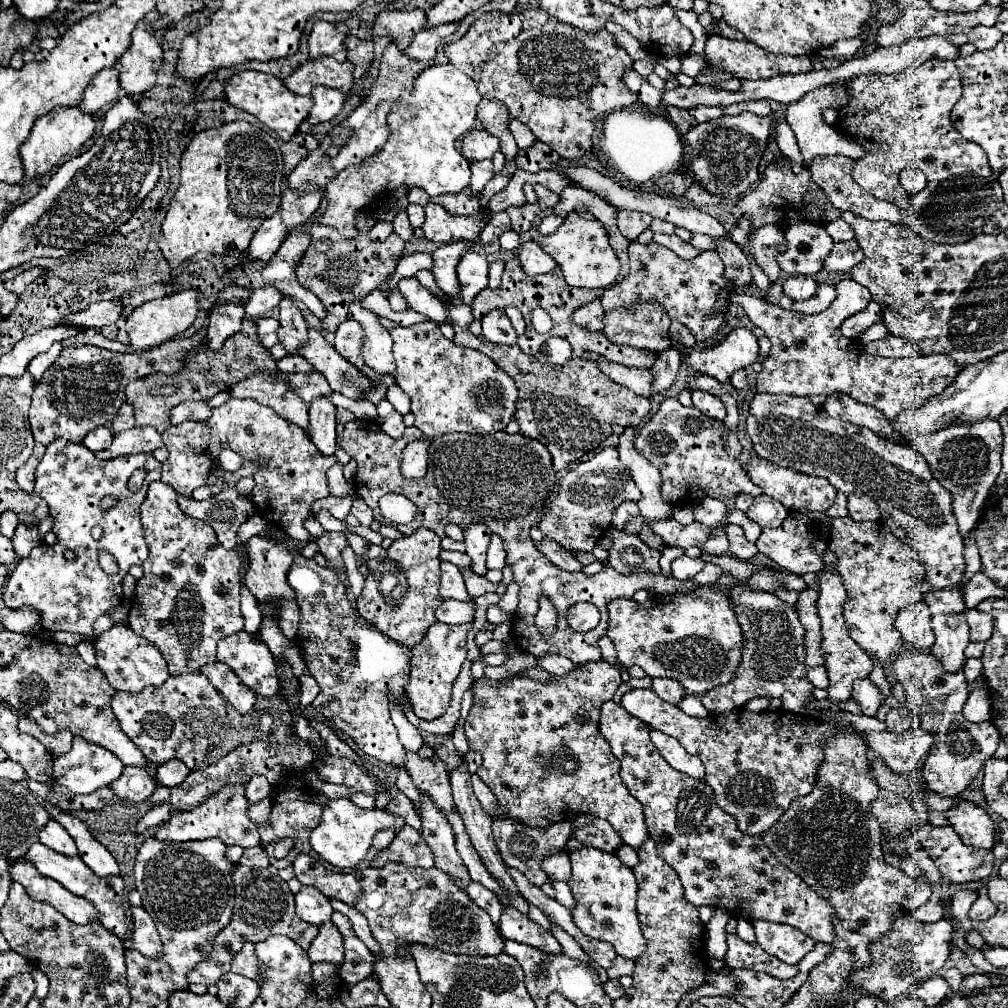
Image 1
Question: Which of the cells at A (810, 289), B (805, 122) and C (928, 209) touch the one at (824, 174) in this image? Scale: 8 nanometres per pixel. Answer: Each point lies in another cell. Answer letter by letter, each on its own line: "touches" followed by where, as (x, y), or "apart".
A: apart
B: touches (830, 154)
C: touches (870, 192)

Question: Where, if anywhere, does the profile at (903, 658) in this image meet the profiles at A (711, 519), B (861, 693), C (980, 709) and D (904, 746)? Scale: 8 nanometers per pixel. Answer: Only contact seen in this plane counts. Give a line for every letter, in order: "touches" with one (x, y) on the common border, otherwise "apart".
A: apart
B: apart
C: touches (965, 716)
D: touches (927, 733)

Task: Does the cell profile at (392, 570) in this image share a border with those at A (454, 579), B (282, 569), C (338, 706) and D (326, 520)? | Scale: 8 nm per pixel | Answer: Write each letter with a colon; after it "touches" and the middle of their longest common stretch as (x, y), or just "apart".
A: touches (439, 582)
B: apart
C: touches (378, 629)
D: apart

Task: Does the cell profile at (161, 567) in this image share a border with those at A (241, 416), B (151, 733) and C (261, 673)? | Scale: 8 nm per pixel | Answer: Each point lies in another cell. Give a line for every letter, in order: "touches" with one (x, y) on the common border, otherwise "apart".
A: touches (169, 485)
B: touches (184, 673)
C: touches (223, 638)

